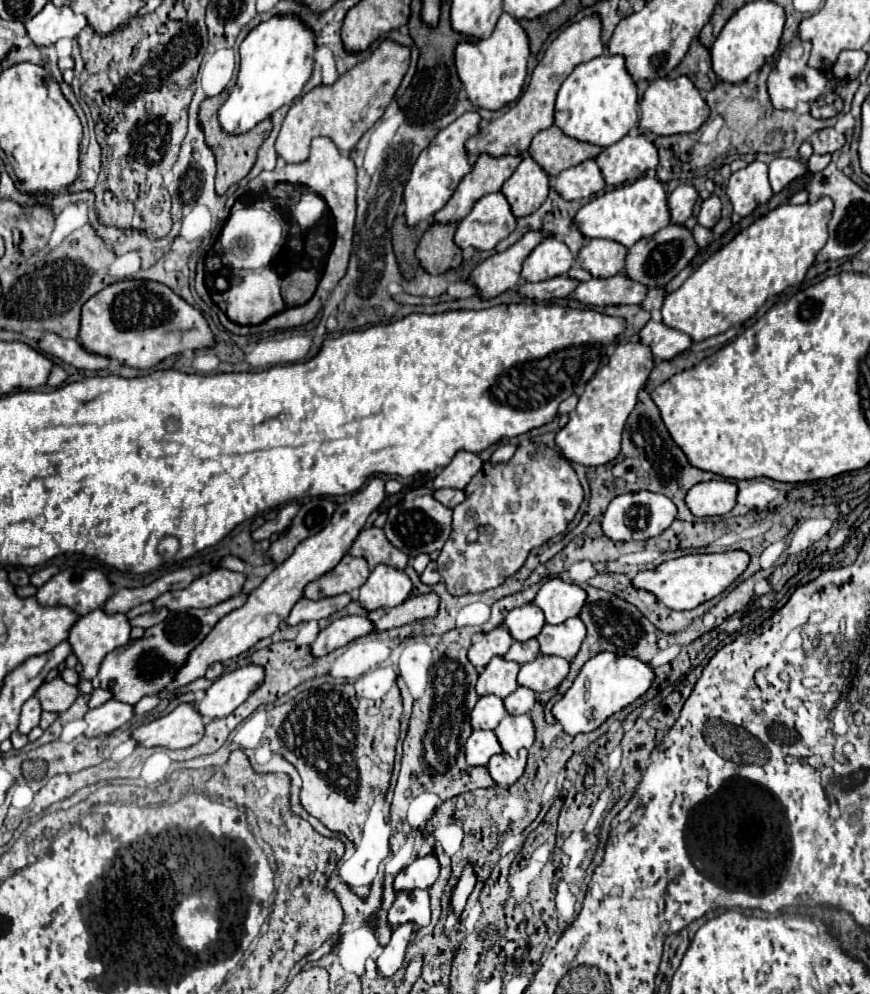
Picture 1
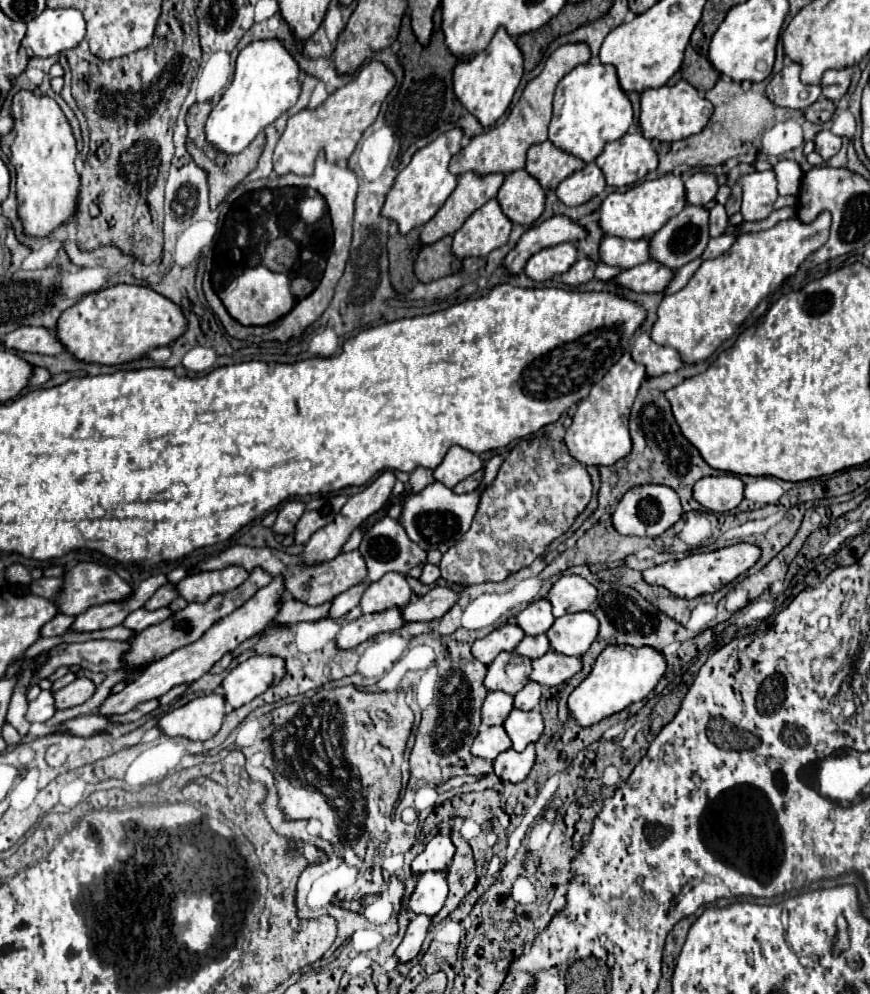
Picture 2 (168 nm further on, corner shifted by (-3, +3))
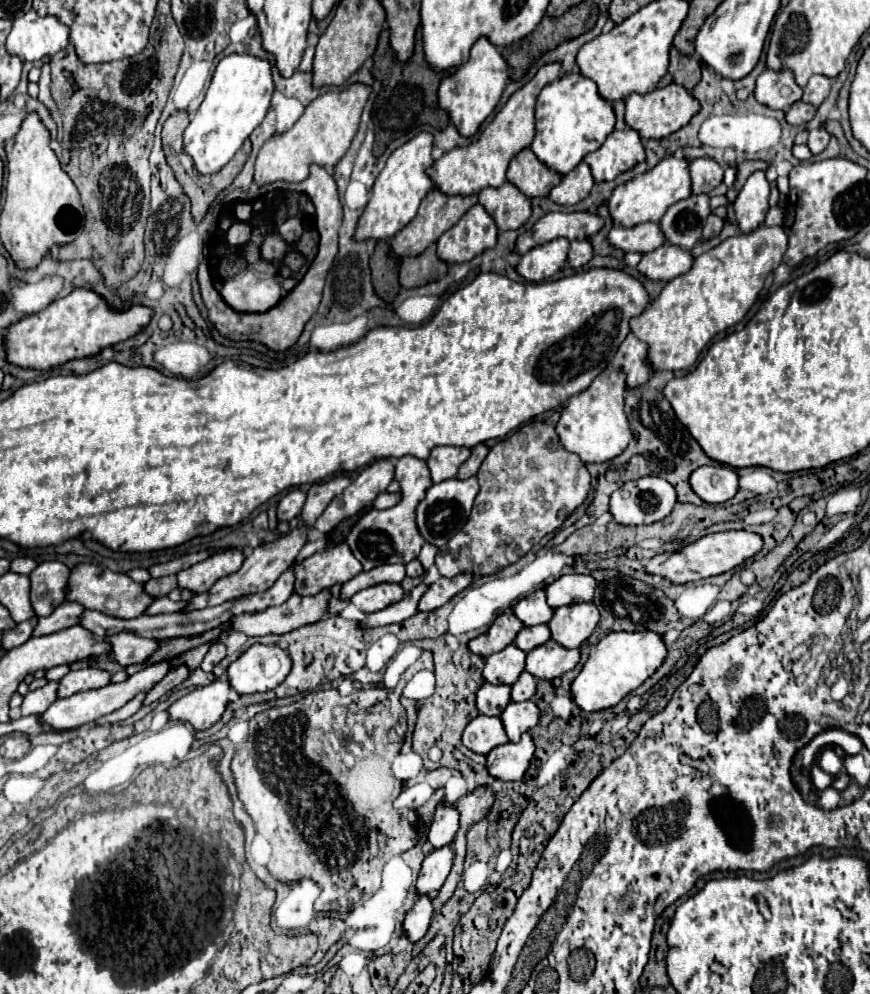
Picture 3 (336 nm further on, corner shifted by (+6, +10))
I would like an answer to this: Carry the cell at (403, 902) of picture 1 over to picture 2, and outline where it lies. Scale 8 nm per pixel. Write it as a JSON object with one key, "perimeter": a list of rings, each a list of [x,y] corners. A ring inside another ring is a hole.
{"perimeter":[[[429,871],[419,877],[419,883],[411,895],[409,909],[413,913],[425,913],[429,917],[437,915],[449,895],[447,871]]]}

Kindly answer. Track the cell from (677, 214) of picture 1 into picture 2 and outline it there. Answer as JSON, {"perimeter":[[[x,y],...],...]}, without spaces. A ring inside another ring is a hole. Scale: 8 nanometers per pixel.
{"perimeter":[[[697,171],[685,179],[685,189],[687,189],[687,203],[705,205],[717,195],[719,189],[717,175],[709,171]]]}

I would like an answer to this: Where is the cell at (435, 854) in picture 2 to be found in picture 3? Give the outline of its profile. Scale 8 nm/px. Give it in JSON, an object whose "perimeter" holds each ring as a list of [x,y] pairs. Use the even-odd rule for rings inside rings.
{"perimeter":[[[440,804],[434,814],[434,822],[428,832],[428,842],[434,850],[440,846],[448,846],[454,840],[454,834],[458,830],[458,812],[454,806]]]}

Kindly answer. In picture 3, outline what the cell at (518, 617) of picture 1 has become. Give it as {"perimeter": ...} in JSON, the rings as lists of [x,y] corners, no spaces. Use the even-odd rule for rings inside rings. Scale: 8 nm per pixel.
{"perimeter":[[[536,590],[530,596],[518,600],[514,606],[514,614],[524,622],[524,626],[536,626],[536,624],[546,624],[554,610],[546,604],[546,594],[544,590]]]}

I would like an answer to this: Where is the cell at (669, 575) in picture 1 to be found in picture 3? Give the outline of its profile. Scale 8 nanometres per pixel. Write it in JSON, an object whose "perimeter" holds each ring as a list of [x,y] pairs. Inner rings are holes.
{"perimeter":[[[730,530],[730,532],[718,532],[718,534],[708,534],[700,540],[696,540],[694,544],[684,546],[678,552],[666,552],[666,554],[658,554],[652,560],[646,562],[644,570],[648,574],[658,574],[666,580],[670,580],[672,584],[686,584],[692,580],[702,580],[702,578],[710,578],[716,574],[724,574],[736,566],[742,566],[748,558],[752,558],[756,552],[760,552],[762,548],[762,538],[754,532],[746,532],[746,530]]]}

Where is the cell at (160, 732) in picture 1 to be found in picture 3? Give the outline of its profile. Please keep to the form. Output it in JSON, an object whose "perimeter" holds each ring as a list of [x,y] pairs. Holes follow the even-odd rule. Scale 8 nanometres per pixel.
{"perimeter":[[[218,678],[208,686],[196,688],[176,700],[170,708],[170,720],[190,722],[194,730],[206,730],[220,720],[228,704],[230,684],[226,678]]]}

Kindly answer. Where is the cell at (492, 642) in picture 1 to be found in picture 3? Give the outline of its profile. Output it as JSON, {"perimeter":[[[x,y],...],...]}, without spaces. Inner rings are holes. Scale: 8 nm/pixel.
{"perimeter":[[[504,612],[504,614],[500,614],[500,616],[494,620],[494,624],[492,624],[484,634],[472,638],[472,640],[468,642],[468,648],[470,648],[474,654],[486,658],[486,656],[490,656],[490,654],[494,654],[494,652],[504,650],[508,644],[512,644],[514,638],[516,638],[516,634],[518,634],[522,628],[524,628],[524,624],[522,624],[512,612]]]}

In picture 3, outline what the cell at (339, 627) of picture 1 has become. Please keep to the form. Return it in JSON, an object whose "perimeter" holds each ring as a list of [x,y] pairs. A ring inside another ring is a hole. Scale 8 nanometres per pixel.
{"perimeter":[[[418,584],[410,594],[406,594],[400,602],[394,602],[392,606],[386,606],[384,610],[366,614],[360,620],[360,628],[378,628],[378,626],[386,626],[386,624],[394,624],[394,622],[404,622],[406,618],[414,616],[418,610],[418,600],[420,596],[426,592],[426,584]]]}

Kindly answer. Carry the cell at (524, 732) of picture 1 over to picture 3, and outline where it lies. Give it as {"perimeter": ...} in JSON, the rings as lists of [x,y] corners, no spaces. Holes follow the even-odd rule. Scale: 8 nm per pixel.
{"perimeter":[[[532,700],[510,702],[500,716],[510,742],[520,742],[520,736],[538,724],[538,714],[538,706]]]}

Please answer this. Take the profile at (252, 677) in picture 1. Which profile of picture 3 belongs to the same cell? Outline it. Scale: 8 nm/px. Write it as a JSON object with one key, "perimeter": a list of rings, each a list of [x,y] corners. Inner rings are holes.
{"perimeter":[[[254,644],[228,666],[226,674],[232,690],[238,694],[254,694],[276,688],[288,676],[290,666],[290,656],[280,646]]]}

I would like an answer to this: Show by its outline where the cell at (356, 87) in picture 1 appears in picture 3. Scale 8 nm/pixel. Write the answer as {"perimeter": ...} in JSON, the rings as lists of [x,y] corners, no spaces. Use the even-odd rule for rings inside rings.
{"perimeter":[[[354,82],[342,92],[326,92],[312,100],[306,106],[306,112],[298,118],[298,122],[282,134],[274,134],[258,152],[256,158],[256,184],[268,184],[276,180],[300,182],[308,176],[310,164],[318,164],[324,168],[336,166],[336,162],[346,154],[350,142],[358,130],[362,108],[370,96],[372,88],[362,82]]]}

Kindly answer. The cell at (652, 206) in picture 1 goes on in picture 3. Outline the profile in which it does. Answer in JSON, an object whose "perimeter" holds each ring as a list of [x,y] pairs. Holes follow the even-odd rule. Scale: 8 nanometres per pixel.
{"perimeter":[[[664,158],[660,160],[652,170],[634,176],[622,186],[616,186],[612,196],[608,198],[608,212],[618,226],[636,226],[642,222],[658,222],[666,208],[674,202],[688,198],[692,194],[690,190],[690,172],[688,172],[688,160],[678,158]]]}

